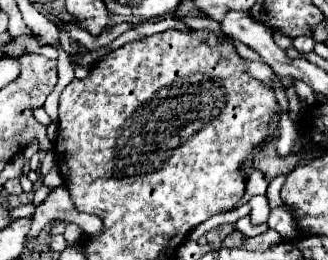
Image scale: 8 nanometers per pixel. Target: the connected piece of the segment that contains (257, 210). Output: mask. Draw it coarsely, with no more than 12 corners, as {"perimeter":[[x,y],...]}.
{"perimeter":[[265,195],[249,201],[253,223],[265,223],[269,205]]}

